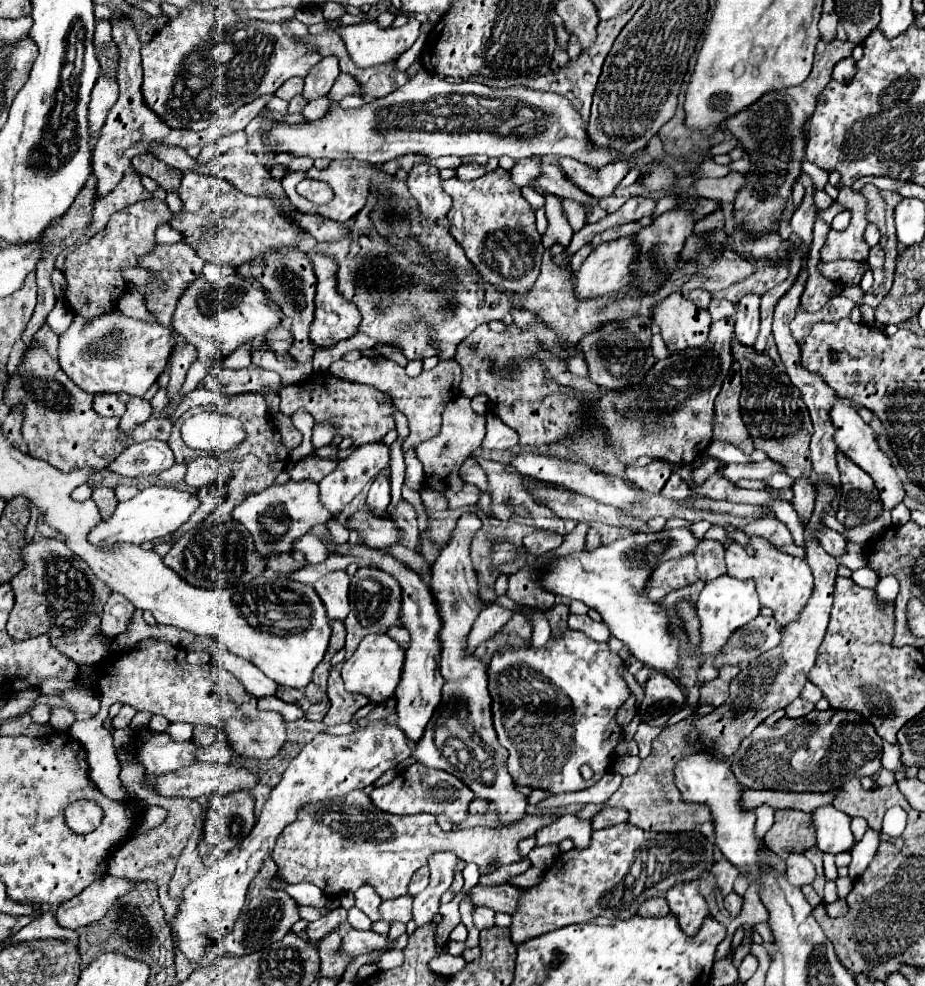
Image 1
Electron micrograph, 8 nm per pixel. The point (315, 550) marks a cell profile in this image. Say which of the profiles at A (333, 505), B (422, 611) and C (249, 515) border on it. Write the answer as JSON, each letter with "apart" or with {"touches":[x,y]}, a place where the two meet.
{"A":"apart","B":{"touches":[320,540]},"C":{"touches":[296,539]}}

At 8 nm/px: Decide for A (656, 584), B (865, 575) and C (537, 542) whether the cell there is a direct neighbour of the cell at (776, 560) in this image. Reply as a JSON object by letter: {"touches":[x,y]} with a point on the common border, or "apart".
{"A":{"touches":[725,560]},"B":"apart","C":"apart"}

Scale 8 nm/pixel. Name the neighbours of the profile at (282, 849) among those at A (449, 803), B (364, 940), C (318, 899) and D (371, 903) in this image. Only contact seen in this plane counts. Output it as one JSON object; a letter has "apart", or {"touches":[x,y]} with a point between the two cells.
{"A":{"touches":[397,814]},"B":"apart","C":{"touches":[312,883]},"D":{"touches":[372,886]}}

